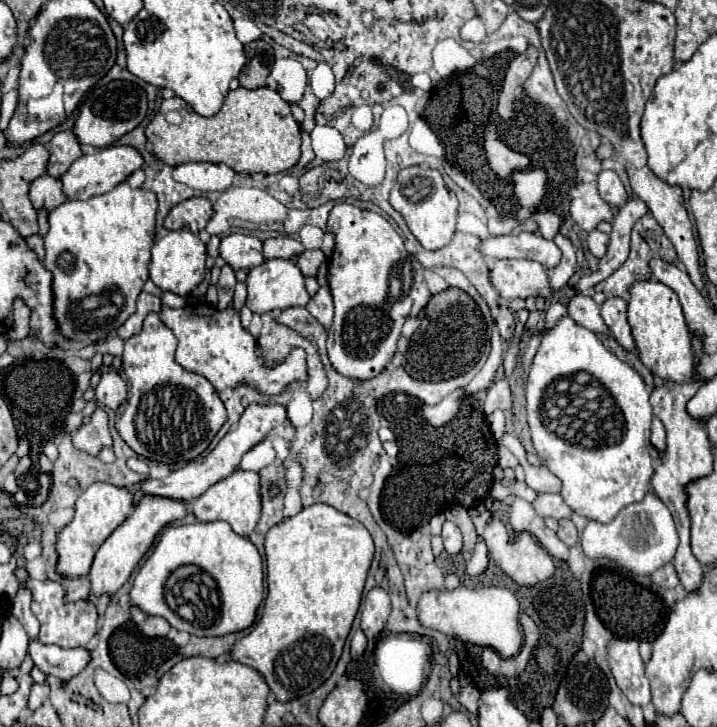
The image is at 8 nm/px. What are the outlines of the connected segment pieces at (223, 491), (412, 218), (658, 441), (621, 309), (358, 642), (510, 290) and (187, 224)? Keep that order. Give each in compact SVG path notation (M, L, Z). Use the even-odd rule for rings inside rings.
M242 469L234 471L226 479L218 481L204 495L200 495L196 501L192 501L192 513L196 515L198 521L226 521L242 537L248 537L254 531L254 527L260 519L260 511L262 511L260 477L254 471L242 471Z
M420 165L402 169L390 193L390 205L404 217L408 229L424 249L440 249L452 241L452 235L456 231L458 199L452 191L446 189L446 183L438 169L424 169Z
M652 419L652 445L664 453L664 447L666 447L666 431L664 431L664 425L660 419Z
M608 297L602 303L602 319L610 327L614 339L626 351L632 351L634 349L634 339L632 339L632 333L630 333L630 325L626 321L626 305L628 303L622 297Z
M358 629L350 641L350 655L356 659L364 653L364 649L366 649L366 635L362 633L362 629Z
M528 259L496 261L490 269L490 279L500 295L508 301L516 297L542 297L546 301L554 293L546 269L540 263Z
M192 197L170 209L164 219L164 227L170 231L190 229L194 235L198 235L198 231L202 231L210 221L212 213L212 203L206 197Z

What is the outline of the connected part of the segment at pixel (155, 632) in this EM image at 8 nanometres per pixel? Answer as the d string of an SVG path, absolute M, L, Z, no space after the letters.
M132 607L132 619L146 637L166 637L166 633L170 631L170 625L166 619L144 615L144 611L140 611L138 607Z

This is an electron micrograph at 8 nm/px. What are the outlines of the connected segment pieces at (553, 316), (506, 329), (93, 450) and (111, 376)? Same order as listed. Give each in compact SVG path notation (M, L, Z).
M552 303L546 311L546 331L554 327L554 323L566 315L566 305L564 303Z
M502 307L500 309L500 315L496 317L496 325L500 329L500 337L502 339L512 339L514 335L514 313L508 309L508 307Z
M96 409L90 423L82 425L80 431L74 435L74 447L90 453L90 455L98 455L98 451L102 447L112 447L112 437L110 437L110 429L108 429L108 415L104 409Z
M108 373L108 375L102 375L98 381L96 401L116 411L126 401L126 393L128 393L128 387L124 379L118 373Z

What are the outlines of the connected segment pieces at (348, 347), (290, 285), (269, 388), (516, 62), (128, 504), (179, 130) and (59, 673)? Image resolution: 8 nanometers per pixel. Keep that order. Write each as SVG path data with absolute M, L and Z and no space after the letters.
M336 203L328 215L328 231L336 241L328 277L334 297L334 321L326 339L328 357L342 375L366 381L390 363L404 321L426 307L430 291L424 281L424 267L406 251L394 227L374 211Z
M270 259L254 269L250 269L248 279L248 301L246 305L254 313L268 313L274 309L288 309L288 307L302 307L308 303L310 295L304 289L304 275L300 273L298 265L292 259Z
M188 305L182 309L162 307L160 317L178 337L176 361L184 369L204 375L216 391L222 391L226 387L250 385L262 395L280 395L290 383L308 379L306 351L302 347L292 347L292 351L280 365L266 365L258 341L250 335L250 331L242 327L240 313L232 305L228 305L224 311L208 305Z
M528 47L526 53L522 55L516 55L512 61L510 61L510 67L506 71L506 79L504 79L504 85L502 85L502 91L498 96L498 109L496 113L500 115L501 119L512 118L514 115L514 97L516 97L516 91L524 85L524 81L530 77L534 65L536 65L536 59L538 59L538 51L536 47Z
M104 481L92 483L76 501L74 519L58 535L58 547L56 547L58 549L58 571L70 579L88 575L96 551L108 539L108 535L132 513L132 507L134 507L132 491L124 487L116 487L112 483L104 483Z
M238 87L230 91L224 99L222 109L212 117L198 115L180 97L166 99L160 107L160 113L146 127L146 137L154 143L154 155L172 167L192 161L210 161L210 163L224 163L232 167L236 173L282 173L294 167L300 159L300 125L292 117L290 105L280 97L278 91L270 87L258 89Z
M30 641L28 653L34 659L36 667L40 667L46 675L54 675L62 681L72 679L92 661L90 651L84 647L62 649L56 645L44 645L40 641Z

